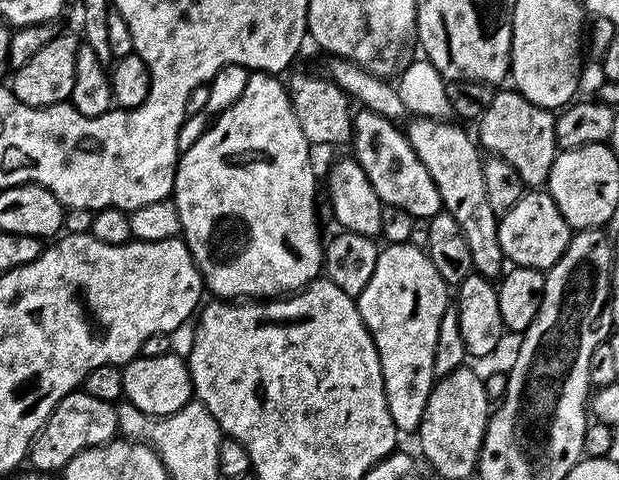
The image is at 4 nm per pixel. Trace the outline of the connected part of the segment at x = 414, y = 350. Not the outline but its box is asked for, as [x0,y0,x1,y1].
[355,244,451,433]

